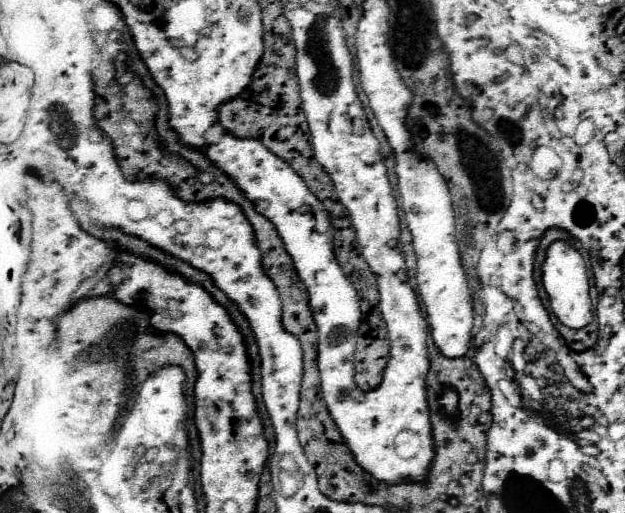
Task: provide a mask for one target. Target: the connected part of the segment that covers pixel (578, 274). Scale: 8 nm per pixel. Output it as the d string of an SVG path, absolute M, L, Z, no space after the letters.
M553 241L547 249L541 269L543 269L543 287L547 291L549 305L551 305L551 311L555 313L555 317L571 329L581 329L581 327L589 325L593 319L593 303L589 297L587 265L585 265L581 253L569 241Z

